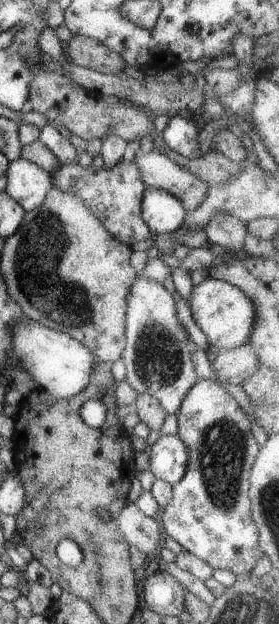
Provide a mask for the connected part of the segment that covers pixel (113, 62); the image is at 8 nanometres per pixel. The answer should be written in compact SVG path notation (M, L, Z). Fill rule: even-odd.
M74 35L64 50L68 61L105 75L120 75L128 66L117 52L90 37Z

